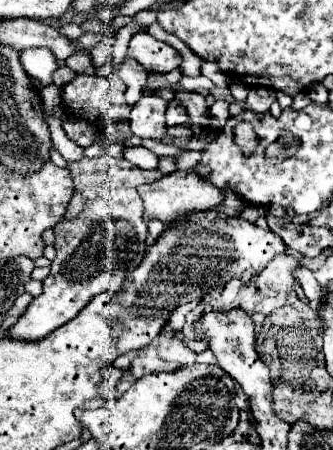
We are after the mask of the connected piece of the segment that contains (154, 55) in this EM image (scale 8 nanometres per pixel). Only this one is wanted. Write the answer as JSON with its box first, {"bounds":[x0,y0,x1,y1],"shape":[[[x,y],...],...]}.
{"bounds":[128,33,182,73],"shape":[[[138,33],[132,37],[128,47],[128,57],[138,61],[146,71],[156,71],[156,73],[168,73],[180,67],[182,63],[182,57],[174,47],[156,41],[150,33]]]}

